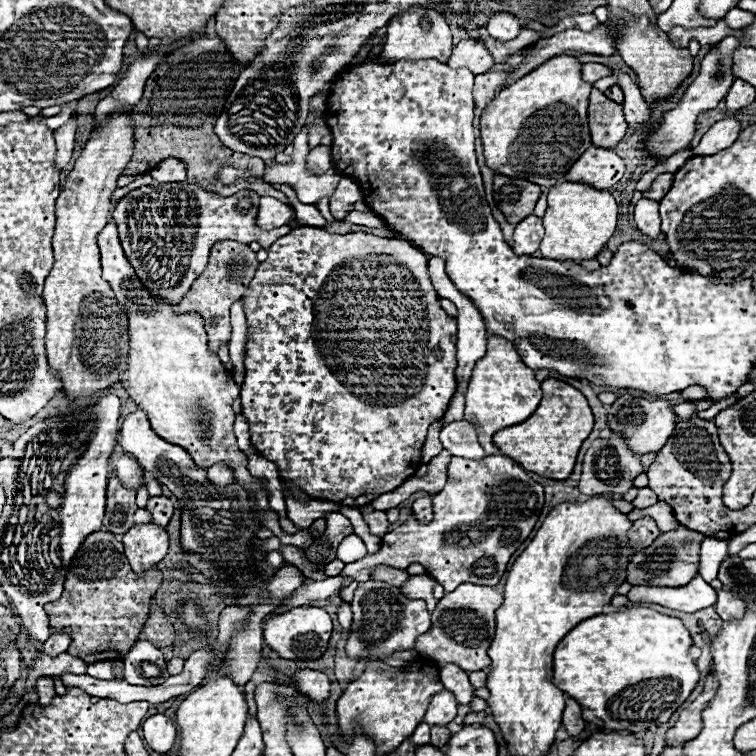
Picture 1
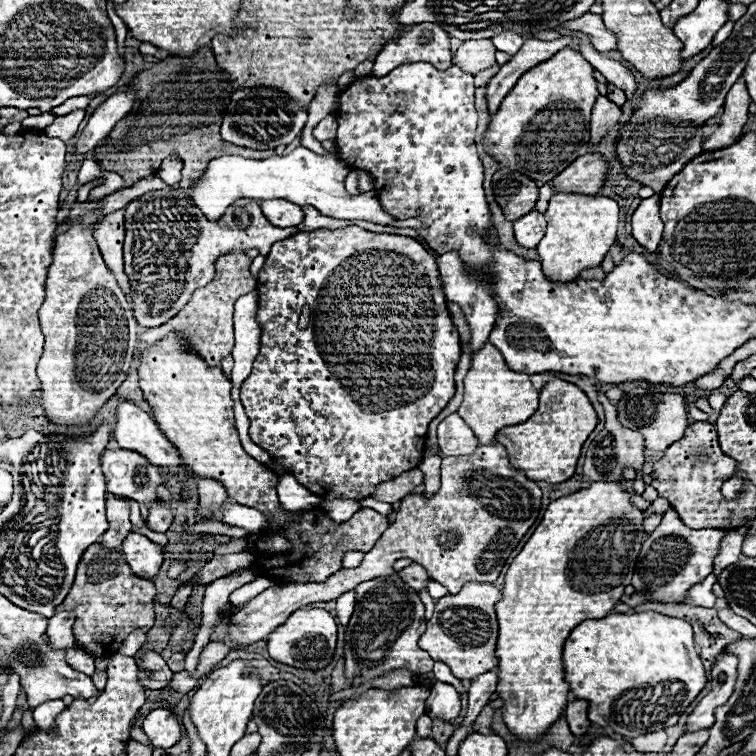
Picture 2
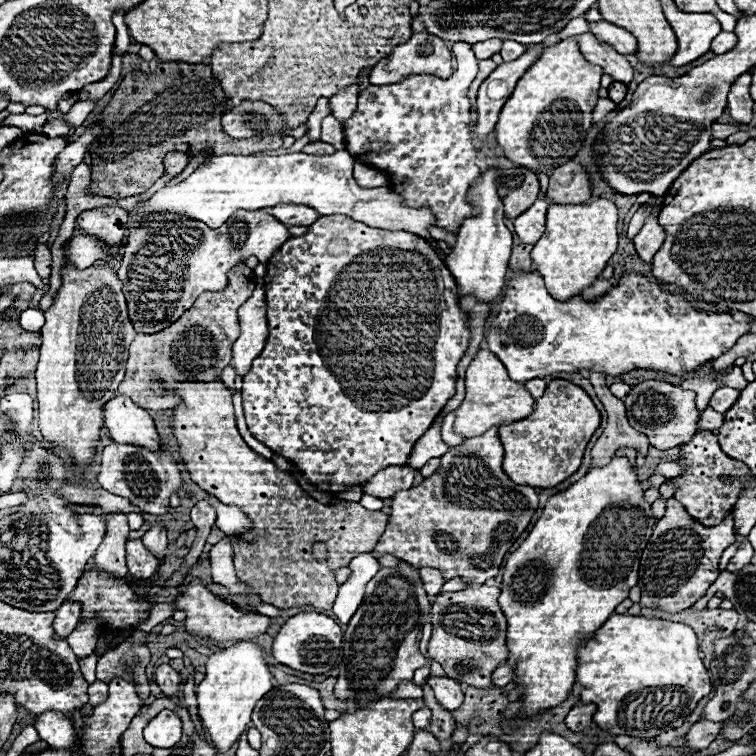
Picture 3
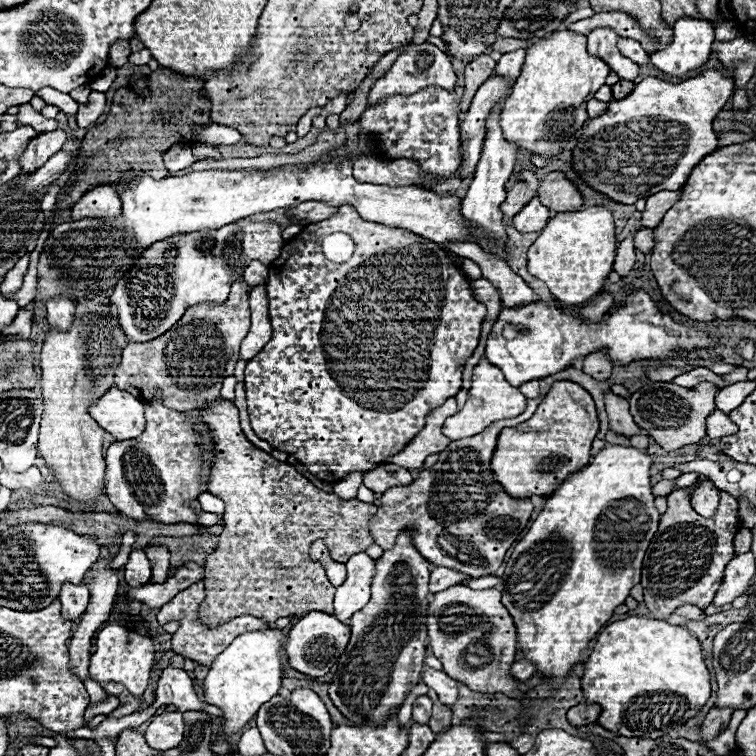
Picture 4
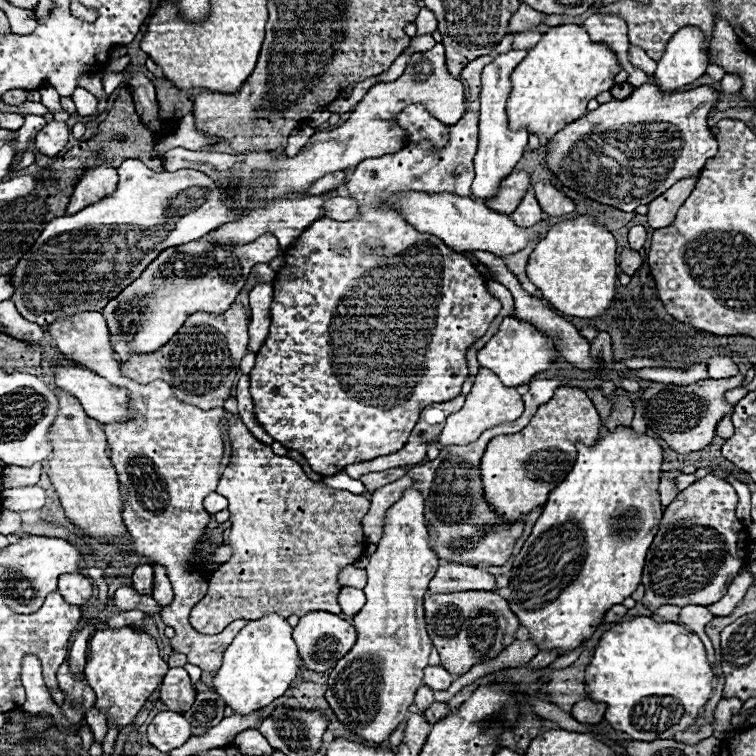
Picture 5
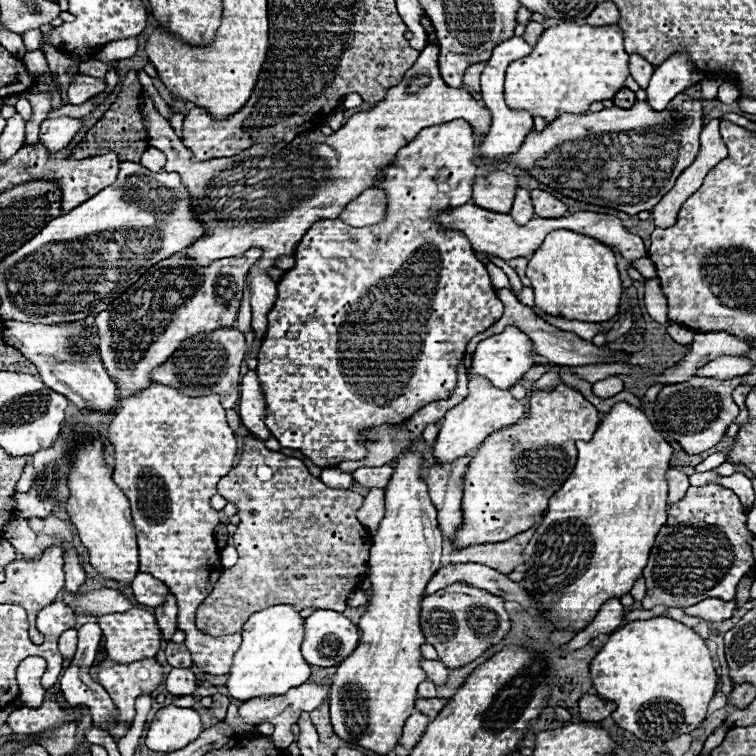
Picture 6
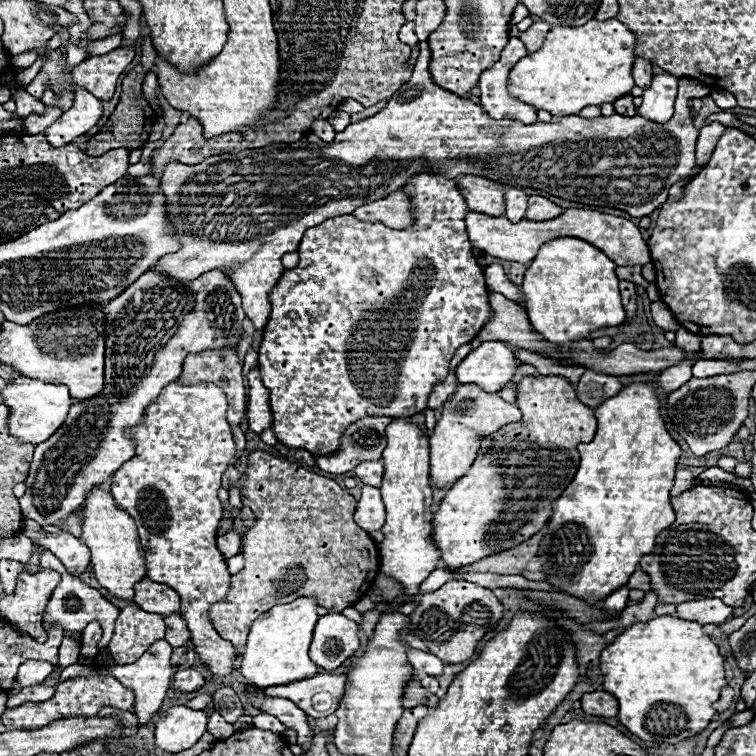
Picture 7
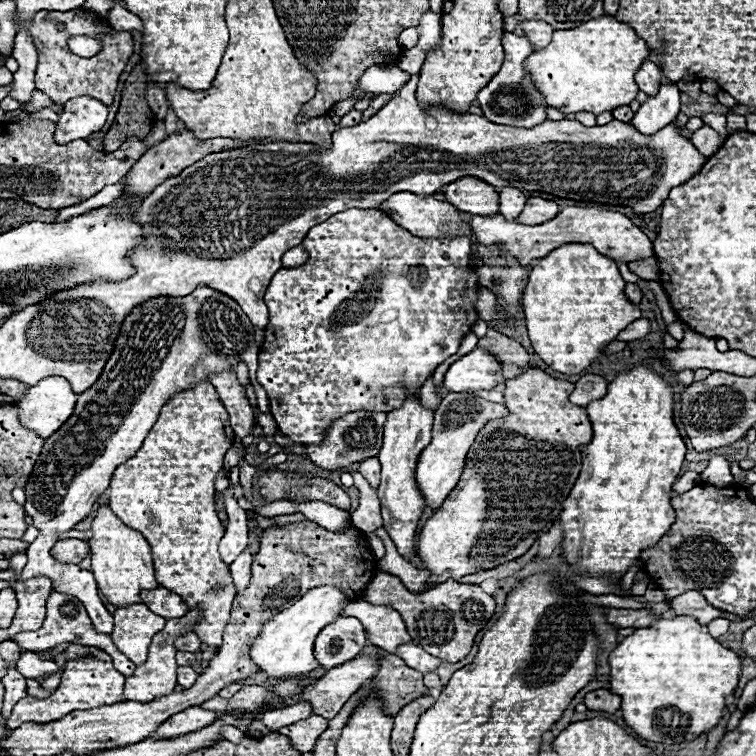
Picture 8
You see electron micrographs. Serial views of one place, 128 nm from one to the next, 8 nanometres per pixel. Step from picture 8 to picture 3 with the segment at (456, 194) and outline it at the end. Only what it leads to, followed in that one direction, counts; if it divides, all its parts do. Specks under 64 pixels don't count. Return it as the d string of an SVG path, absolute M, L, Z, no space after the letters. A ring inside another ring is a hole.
M506 168L498 174L498 194L504 202L506 218L520 216L538 198L540 184L528 168Z

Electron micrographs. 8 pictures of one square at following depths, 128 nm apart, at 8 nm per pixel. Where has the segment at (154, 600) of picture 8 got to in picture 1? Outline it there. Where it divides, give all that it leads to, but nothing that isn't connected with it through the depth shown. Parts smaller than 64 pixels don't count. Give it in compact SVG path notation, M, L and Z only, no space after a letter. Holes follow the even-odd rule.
M134 524L130 528L130 532L124 534L122 538L124 542L124 554L130 562L130 566L134 568L134 572L146 572L150 566L156 566L164 556L166 556L166 550L168 550L168 532L164 528L160 528L158 524Z

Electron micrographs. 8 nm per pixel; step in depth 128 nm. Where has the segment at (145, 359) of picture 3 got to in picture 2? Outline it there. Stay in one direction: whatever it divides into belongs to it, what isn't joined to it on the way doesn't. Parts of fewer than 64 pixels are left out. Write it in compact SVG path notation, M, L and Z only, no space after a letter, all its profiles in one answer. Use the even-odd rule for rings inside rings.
M228 252L216 260L216 274L206 288L198 288L190 302L166 324L160 328L152 328L140 336L140 348L146 344L154 344L168 332L176 330L182 334L182 338L192 344L192 348L206 360L210 366L220 366L220 360L224 356L230 356L232 346L234 346L234 328L232 328L232 312L234 312L234 302L236 298L252 292L256 288L256 278L250 274L250 264L252 260L244 252ZM134 360L132 362L132 368L130 368L130 374L128 374L128 378L122 382L122 386L118 388L118 396L120 398L128 398L128 400L134 400L134 402L140 402L140 400L144 400L142 398L142 392L140 392L140 388L138 388L138 374L136 374L136 366L138 366L138 360Z

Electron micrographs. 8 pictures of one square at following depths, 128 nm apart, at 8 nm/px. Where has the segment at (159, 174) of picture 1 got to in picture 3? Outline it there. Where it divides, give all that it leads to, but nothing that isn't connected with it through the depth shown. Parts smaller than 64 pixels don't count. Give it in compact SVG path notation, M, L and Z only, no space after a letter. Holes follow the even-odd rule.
M168 152L164 156L164 168L166 168L166 174L170 176L178 176L188 164L188 158L182 154L182 152Z

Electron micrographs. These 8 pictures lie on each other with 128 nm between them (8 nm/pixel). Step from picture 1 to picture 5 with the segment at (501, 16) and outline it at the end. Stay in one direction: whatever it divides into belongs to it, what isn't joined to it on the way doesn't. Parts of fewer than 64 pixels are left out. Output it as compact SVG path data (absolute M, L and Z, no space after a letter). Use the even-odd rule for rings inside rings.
M510 50L506 54L500 54L484 66L482 70L482 92L480 92L480 142L478 142L478 152L474 158L474 168L476 168L476 178L472 184L472 198L486 202L494 198L500 190L502 178L506 178L518 160L522 158L526 144L528 144L528 134L524 130L512 132L508 130L508 120L506 120L506 100L512 92L512 82L510 74L514 72L514 66L518 66L526 56L526 50Z

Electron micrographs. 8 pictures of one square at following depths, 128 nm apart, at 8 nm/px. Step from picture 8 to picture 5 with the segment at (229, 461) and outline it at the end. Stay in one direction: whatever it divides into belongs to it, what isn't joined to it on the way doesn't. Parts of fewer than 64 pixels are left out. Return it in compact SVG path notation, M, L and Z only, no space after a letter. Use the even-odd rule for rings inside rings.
M238 416L226 418L226 426L232 444L232 456L220 476L216 492L228 500L228 546L232 548L232 558L212 572L206 596L192 608L190 624L202 634L218 634L238 618L258 620L270 612L280 614L282 618L292 614L304 616L312 610L340 614L336 596L342 586L336 582L336 574L340 568L352 564L352 560L358 560L358 556L364 554L366 536L360 522L370 508L370 500L308 480L304 470L292 458L270 456L272 448L254 440Z

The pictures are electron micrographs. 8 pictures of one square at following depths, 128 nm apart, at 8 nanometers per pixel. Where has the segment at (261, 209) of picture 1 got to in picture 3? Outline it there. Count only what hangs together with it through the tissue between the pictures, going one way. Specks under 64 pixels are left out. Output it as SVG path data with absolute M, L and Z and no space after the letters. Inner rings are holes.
M276 204L270 208L270 214L286 224L288 228L290 226L310 226L314 220L320 218L318 212L314 212L314 208L308 208L308 206L302 206L302 204Z

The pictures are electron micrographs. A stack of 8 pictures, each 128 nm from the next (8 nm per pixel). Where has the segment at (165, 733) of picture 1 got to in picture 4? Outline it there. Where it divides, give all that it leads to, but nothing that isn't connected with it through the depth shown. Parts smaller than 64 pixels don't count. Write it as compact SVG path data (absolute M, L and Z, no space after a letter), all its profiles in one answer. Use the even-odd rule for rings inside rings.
M162 712L152 718L146 728L146 742L154 750L172 750L182 742L184 736L184 720L180 712Z

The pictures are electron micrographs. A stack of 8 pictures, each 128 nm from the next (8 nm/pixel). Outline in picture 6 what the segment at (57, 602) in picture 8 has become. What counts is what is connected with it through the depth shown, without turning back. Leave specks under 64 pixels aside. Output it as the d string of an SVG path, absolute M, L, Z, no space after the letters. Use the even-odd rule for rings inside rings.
M14 516L12 522L6 524L4 534L6 540L10 540L10 544L16 548L16 552L24 554L26 558L38 558L42 548L36 546L36 534L28 528L28 520ZM94 590L86 594L62 594L62 600L74 608L74 614L88 614L88 616L104 616L110 612L126 612L132 608L132 602L128 596L124 596L120 590Z

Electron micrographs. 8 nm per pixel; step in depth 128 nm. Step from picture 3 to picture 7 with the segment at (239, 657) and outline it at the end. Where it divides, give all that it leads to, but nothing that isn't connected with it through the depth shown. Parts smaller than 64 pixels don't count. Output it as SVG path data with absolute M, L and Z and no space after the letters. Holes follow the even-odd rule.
M298 598L290 604L278 604L262 612L250 628L246 652L242 654L240 674L244 676L244 688L268 688L290 684L294 680L304 680L316 674L316 664L308 656L308 646L312 640L312 630L318 620L318 604L312 598Z

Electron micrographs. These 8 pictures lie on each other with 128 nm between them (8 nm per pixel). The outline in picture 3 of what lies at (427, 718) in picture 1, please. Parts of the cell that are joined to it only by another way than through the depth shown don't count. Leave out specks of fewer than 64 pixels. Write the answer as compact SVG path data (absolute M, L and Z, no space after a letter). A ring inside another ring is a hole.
M430 676L428 678L428 684L432 686L434 696L436 696L436 702L442 708L454 712L454 710L458 710L462 706L464 694L462 694L460 684L456 680L452 680L452 678L432 678Z

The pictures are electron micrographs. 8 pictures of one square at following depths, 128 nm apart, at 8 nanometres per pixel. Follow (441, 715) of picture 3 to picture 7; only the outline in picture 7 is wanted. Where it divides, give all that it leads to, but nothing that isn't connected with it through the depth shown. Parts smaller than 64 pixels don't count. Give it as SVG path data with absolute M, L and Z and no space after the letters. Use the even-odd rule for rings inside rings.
M414 678L408 686L406 686L406 692L404 692L404 706L406 708L414 708L414 704L426 704L428 708L436 708L438 706L438 698L430 692L426 692L422 686L420 686L420 680Z

